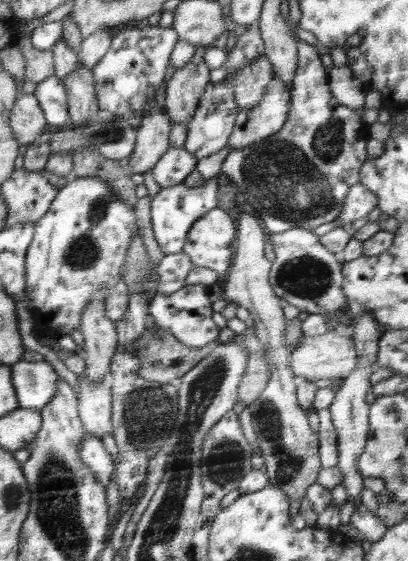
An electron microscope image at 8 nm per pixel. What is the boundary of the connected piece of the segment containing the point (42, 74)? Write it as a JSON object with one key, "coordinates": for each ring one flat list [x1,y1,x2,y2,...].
{"coordinates":[[32,34,20,39,19,44,27,62,26,80,35,81,37,84,46,81,49,77,56,75,55,52,53,50,42,50,34,46]]}

